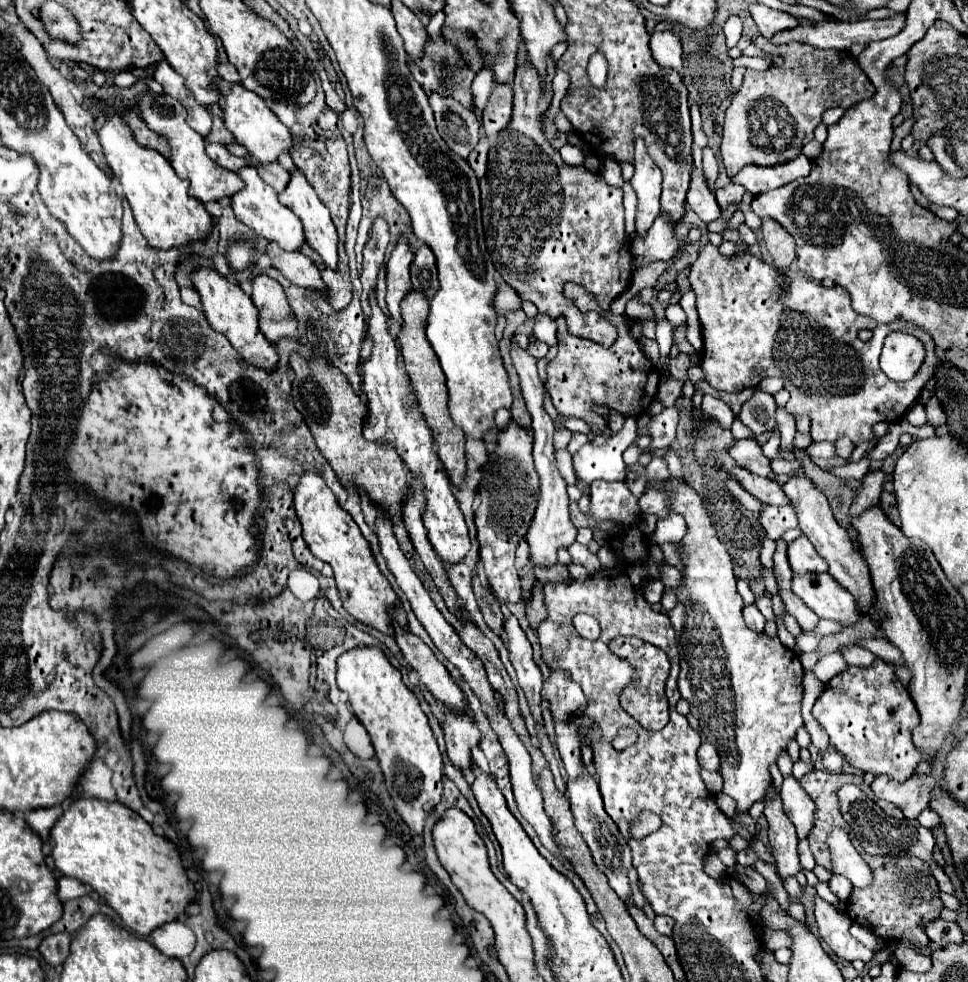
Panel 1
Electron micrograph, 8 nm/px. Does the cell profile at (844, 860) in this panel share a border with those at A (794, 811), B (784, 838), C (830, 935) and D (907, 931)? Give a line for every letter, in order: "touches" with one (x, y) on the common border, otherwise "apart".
A: apart
B: apart
C: apart
D: touches (870, 871)

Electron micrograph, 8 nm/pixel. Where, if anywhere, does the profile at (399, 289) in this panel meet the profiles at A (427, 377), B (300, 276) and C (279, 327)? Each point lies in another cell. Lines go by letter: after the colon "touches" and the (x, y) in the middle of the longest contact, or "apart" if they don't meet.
A: touches (400, 307)
B: apart
C: apart

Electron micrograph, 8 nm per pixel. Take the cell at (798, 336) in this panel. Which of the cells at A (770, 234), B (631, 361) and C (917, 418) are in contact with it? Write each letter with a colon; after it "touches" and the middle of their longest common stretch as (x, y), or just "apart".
A: touches (778, 269)
B: apart
C: touches (909, 409)

